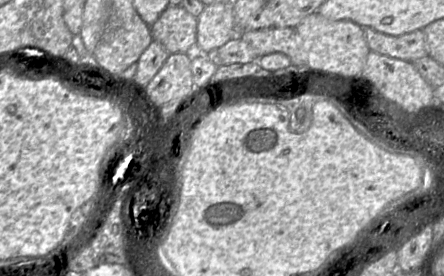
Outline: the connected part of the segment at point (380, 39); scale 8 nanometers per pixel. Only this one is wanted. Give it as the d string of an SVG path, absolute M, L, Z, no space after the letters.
M372 28L363 29L367 45L373 52L405 61L415 61L428 56L423 30L390 36Z

